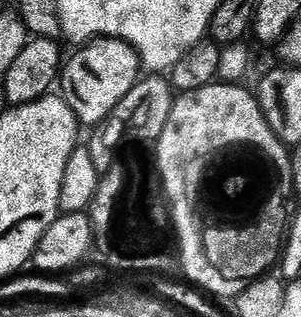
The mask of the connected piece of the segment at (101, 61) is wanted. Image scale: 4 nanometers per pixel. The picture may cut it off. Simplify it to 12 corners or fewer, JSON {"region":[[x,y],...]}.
{"region":[[120,38],[81,45],[59,89],[85,127],[108,121],[142,77]]}

